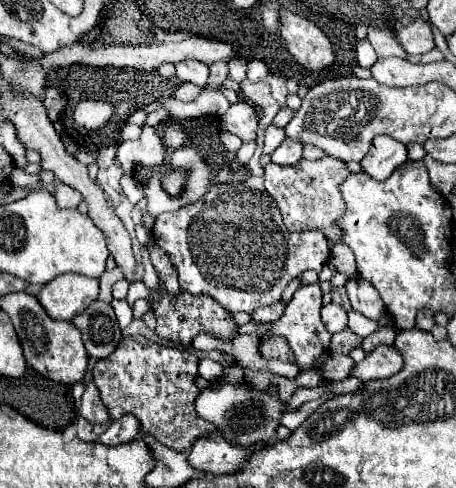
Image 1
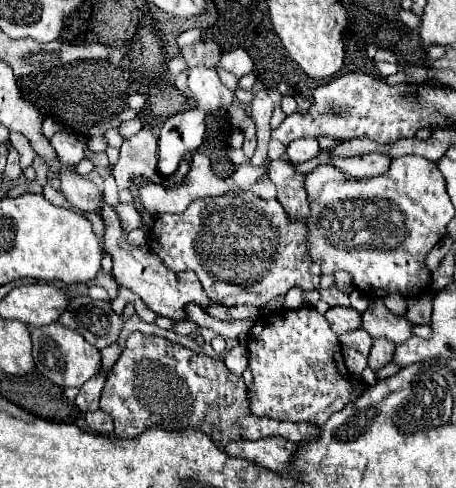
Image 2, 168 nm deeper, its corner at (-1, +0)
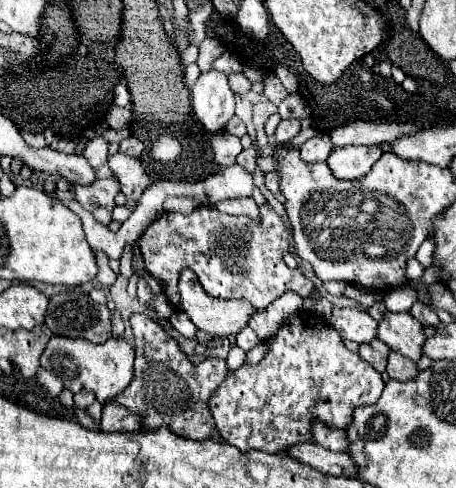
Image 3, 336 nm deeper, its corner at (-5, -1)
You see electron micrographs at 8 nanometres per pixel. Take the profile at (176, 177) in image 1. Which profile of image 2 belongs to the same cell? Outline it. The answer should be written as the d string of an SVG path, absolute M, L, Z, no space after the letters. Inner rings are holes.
M143 129L137 135L125 139L121 145L119 163L113 167L113 177L117 181L117 187L121 191L129 189L129 183L139 175L167 187L167 181L158 172L157 163L158 139L150 131Z

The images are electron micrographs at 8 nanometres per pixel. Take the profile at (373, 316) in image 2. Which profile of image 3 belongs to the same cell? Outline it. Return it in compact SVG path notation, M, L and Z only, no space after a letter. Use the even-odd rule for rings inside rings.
M387 312L385 318L379 322L377 338L391 346L393 352L401 352L403 356L419 362L421 346L425 344L425 334L421 322L417 322L409 312Z

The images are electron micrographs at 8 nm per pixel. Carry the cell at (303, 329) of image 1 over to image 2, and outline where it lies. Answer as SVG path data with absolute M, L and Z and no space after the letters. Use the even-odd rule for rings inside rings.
M313 305L281 311L267 319L259 317L249 331L247 349L253 373L253 389L249 393L251 413L259 417L323 425L335 411L355 401L351 393L353 379L343 363L339 339Z

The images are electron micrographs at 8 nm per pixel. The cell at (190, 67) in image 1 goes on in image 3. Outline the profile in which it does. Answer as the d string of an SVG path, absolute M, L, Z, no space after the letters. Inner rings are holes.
M217 70L201 74L191 90L191 106L195 118L209 132L223 130L235 114L235 96L229 88L227 76Z

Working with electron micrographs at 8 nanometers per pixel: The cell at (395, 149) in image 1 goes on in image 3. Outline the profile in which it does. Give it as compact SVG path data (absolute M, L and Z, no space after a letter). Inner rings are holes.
M341 146L333 148L327 164L335 178L339 180L355 180L363 178L371 166L381 158L379 146Z

